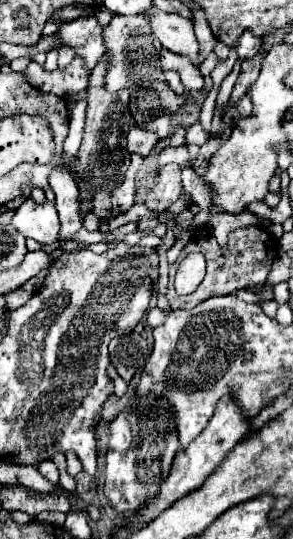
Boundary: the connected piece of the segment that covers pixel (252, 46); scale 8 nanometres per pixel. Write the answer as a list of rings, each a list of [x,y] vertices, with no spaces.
[[[244,30],[244,34],[238,38],[236,44],[238,44],[238,56],[240,58],[252,58],[262,48],[262,36],[256,36],[250,30]]]

